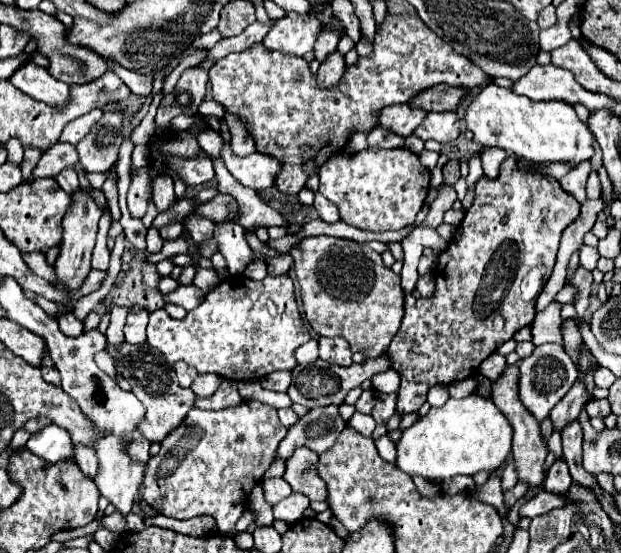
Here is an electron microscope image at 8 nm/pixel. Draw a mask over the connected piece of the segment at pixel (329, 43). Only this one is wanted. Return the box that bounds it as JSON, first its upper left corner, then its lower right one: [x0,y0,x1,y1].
[315,29,339,63]

